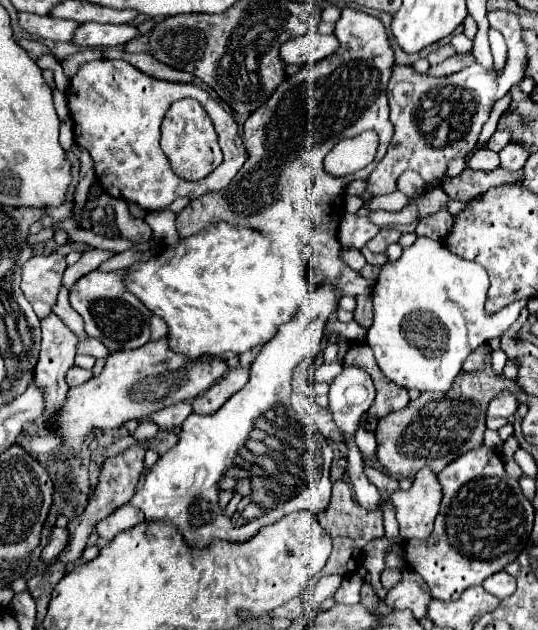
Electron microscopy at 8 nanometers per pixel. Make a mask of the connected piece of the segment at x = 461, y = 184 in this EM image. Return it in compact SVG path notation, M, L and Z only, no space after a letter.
M466 168L458 176L446 178L442 188L450 196L450 200L464 200L464 202L468 202L468 200L488 192L488 188L496 188L500 184L518 180L520 176L522 176L522 172L504 172L502 168L496 168L496 170L490 170L490 172Z

